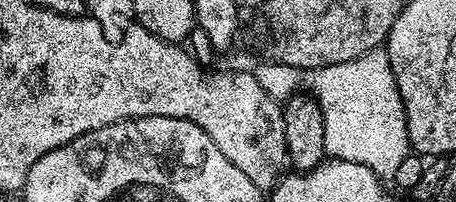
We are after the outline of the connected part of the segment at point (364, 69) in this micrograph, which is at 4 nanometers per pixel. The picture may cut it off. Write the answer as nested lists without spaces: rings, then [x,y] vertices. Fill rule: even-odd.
[[[376,49],[353,61],[329,65],[323,70],[323,91],[317,96],[318,106],[324,119],[324,145],[328,156],[353,161],[373,169],[380,177],[393,177],[405,157],[412,154],[411,138],[407,132],[407,114],[403,108],[403,98],[397,89],[395,74],[386,50]]]

